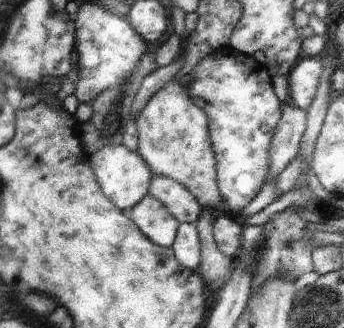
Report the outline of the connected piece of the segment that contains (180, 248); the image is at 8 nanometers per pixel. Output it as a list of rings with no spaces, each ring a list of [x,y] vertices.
[[[185,223],[177,228],[174,244],[171,246],[175,259],[182,268],[189,271],[198,270],[201,256],[196,223]]]

